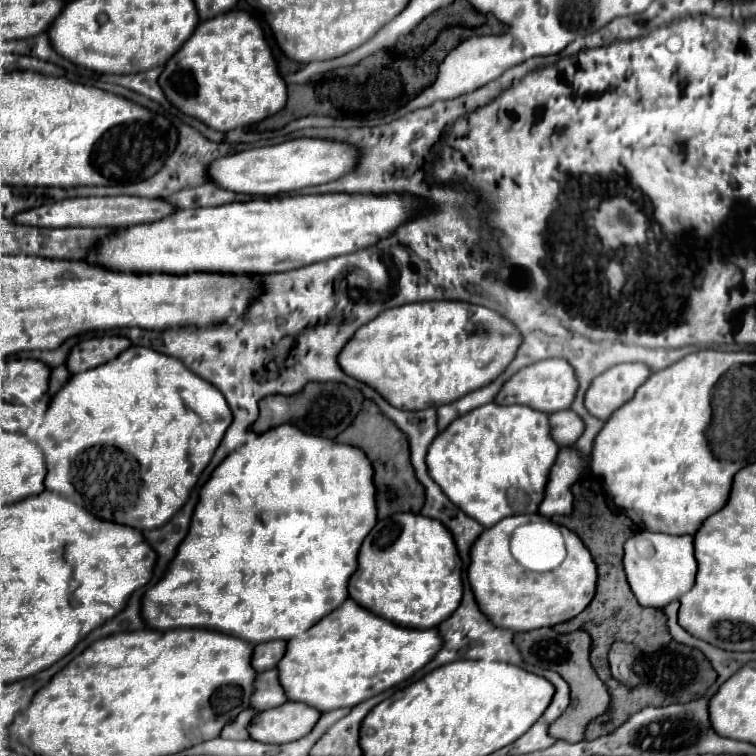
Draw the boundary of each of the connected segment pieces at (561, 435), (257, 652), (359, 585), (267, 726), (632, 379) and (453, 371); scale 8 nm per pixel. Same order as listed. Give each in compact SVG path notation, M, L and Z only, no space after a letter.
M561 410L549 414L549 428L557 446L573 446L583 434L583 420L573 410Z
M277 640L277 642L263 642L253 646L253 658L251 658L251 666L257 672L265 672L277 666L277 662L283 658L285 654L285 642Z
M393 514L379 520L363 540L359 550L359 566L349 578L349 598L365 610L405 628L437 628L461 602L461 560L453 536L441 522L421 514Z
M285 702L277 708L257 712L249 724L249 738L257 742L293 742L309 734L321 712L301 702Z
M617 364L593 378L587 394L585 408L591 416L607 420L619 406L633 398L637 386L649 378L649 368L645 364Z
M417 302L385 310L375 320L361 326L341 350L337 362L347 376L373 386L373 390L377 390L391 406L401 410L423 410L429 404L451 404L461 396L491 384L507 368L519 344L519 330L495 310L469 302Z

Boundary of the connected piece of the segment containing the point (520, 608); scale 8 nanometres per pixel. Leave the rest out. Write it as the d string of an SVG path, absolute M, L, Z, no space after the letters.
M519 514L503 518L499 524L485 528L481 538L473 542L471 564L467 570L467 578L477 600L477 606L485 616L495 624L511 632L529 632L543 626L555 626L559 622L567 622L581 614L595 596L597 586L597 566L581 542L577 534L561 526L567 544L567 558L563 564L549 572L529 572L517 564L511 556L509 540L517 526L541 520L539 514Z

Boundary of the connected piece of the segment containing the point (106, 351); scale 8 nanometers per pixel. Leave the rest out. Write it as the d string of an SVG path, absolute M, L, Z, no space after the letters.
M103 336L103 338L87 338L75 344L67 356L67 370L71 374L85 372L91 368L97 368L109 360L113 360L117 354L127 350L131 346L129 338L125 336Z

